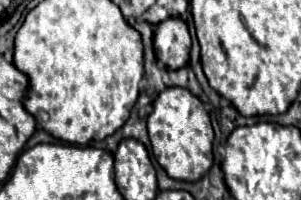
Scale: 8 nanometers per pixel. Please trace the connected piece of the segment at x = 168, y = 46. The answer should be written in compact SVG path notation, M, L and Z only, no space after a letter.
M166 19L164 23L156 25L154 31L154 49L156 57L168 69L180 69L188 63L192 47L192 37L188 25L182 19Z

